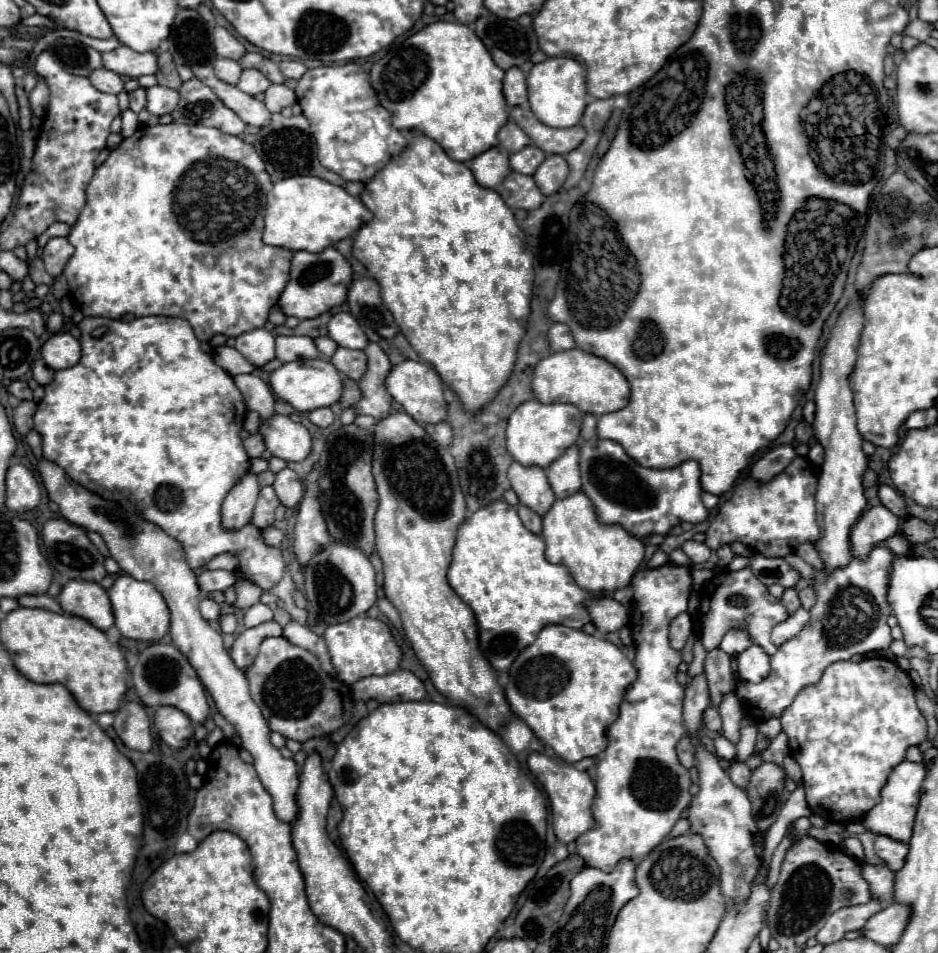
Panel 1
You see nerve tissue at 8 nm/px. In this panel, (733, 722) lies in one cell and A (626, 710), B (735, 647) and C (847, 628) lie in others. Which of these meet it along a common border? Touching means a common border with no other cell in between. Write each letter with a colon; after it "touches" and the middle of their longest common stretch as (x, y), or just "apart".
A: apart
B: apart
C: touches (738, 697)

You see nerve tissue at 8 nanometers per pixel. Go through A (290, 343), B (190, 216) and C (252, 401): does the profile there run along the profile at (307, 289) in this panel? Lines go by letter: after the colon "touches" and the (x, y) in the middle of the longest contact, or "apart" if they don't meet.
A: apart
B: touches (287, 279)
C: apart

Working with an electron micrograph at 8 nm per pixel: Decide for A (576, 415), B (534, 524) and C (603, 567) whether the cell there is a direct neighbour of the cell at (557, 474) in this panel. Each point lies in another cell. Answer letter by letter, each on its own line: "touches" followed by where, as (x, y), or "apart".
A: touches (562, 454)
B: apart
C: touches (569, 494)

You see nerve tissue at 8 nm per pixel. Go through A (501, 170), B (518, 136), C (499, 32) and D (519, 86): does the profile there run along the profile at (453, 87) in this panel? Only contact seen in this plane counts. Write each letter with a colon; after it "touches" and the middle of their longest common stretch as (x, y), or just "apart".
A: touches (482, 152)
B: touches (497, 133)
C: touches (487, 49)
D: touches (502, 91)

